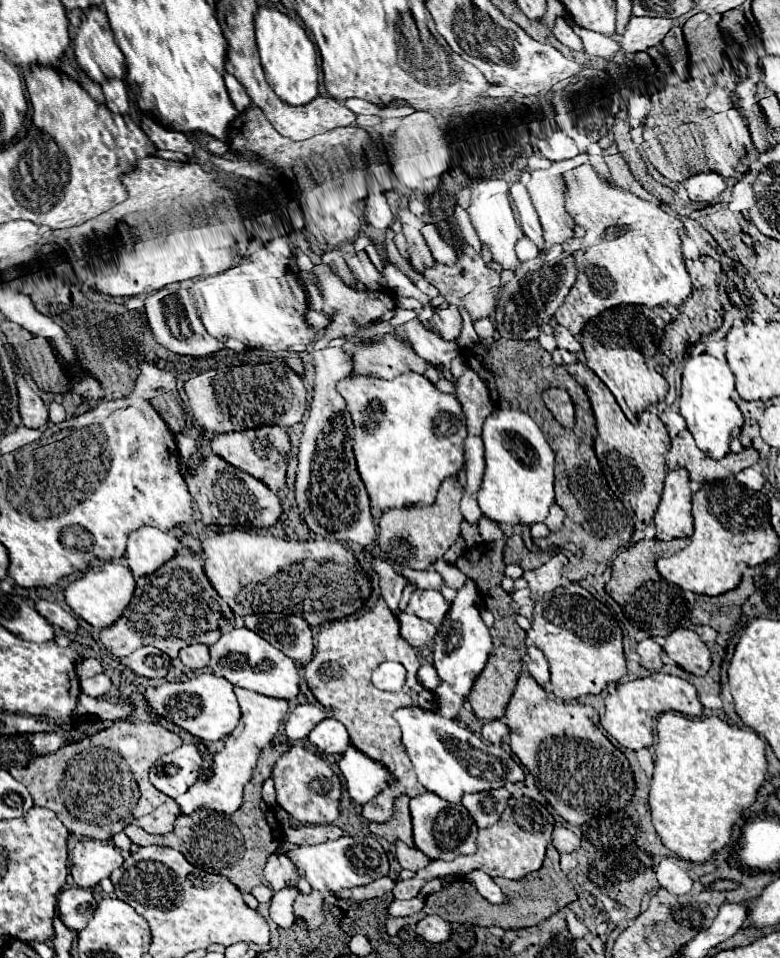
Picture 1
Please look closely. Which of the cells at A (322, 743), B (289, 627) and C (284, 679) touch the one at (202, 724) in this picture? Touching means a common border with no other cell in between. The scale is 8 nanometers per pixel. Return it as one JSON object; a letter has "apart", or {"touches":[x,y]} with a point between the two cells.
{"A":"apart","B":"apart","C":{"touches":[222,676]}}

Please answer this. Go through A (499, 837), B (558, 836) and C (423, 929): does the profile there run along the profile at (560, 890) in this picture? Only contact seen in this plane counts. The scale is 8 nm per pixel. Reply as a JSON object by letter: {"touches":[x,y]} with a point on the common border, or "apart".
{"A":{"touches":[530,872]},"B":{"touches":[555,848]},"C":{"touches":[440,917]}}

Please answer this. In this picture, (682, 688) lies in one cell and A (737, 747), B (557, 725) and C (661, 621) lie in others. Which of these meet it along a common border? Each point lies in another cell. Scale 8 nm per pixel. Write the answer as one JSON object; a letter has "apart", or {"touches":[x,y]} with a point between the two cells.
{"A":{"touches":[671,711]},"B":{"touches":[599,725]},"C":"apart"}

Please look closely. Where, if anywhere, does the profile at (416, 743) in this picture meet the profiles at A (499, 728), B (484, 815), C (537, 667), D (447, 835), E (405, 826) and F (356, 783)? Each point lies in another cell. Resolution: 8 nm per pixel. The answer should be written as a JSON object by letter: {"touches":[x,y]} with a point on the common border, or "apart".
{"A":{"touches":[486,740]},"B":{"touches":[481,790]},"C":"apart","D":{"touches":[443,798]},"E":"apart","F":"apart"}

